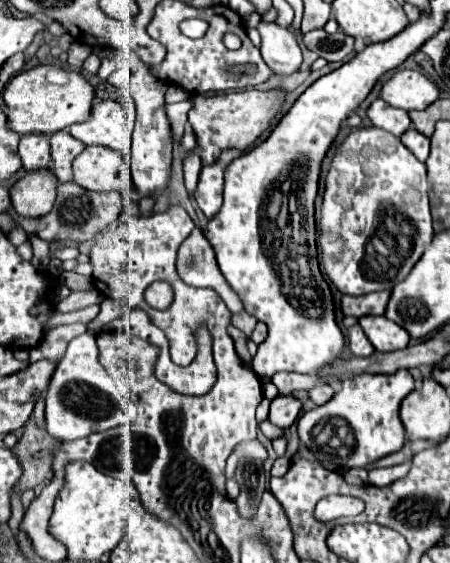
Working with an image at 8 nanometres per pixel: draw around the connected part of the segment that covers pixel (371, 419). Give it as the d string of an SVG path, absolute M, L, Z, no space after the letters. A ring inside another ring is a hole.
M399 369L393 375L367 375L363 373L361 377L353 377L349 381L343 381L341 389L321 407L315 407L311 411L307 411L301 419L299 419L299 437L303 437L303 445L313 451L319 459L329 459L329 455L321 453L321 447L317 447L317 441L311 437L305 439L305 435L311 435L313 429L321 423L321 421L329 421L331 417L339 417L343 419L353 435L355 435L355 447L349 453L349 457L333 457L331 461L339 467L363 467L367 463L373 463L389 453L395 453L403 447L405 441L405 429L399 421L399 405L401 401L415 389L415 381L411 377L409 371Z

